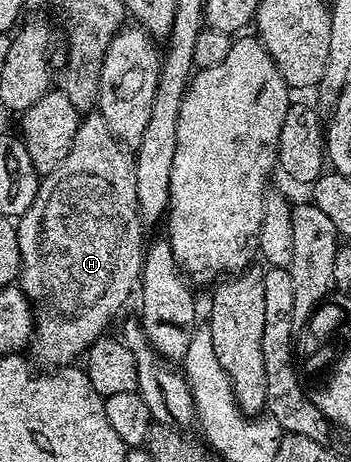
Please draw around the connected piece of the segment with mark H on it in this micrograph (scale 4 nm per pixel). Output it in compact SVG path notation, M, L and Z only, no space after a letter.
M87 113L80 118L77 137L61 165L53 169L48 175L42 176L39 192L29 205L29 209L17 220L17 230L19 232L19 277L18 286L22 287L23 292L31 301L33 308L33 334L29 344L30 358L34 360L40 368L58 369L61 367L72 366L75 359L84 354L88 347L93 345L93 341L108 330L111 318L123 307L123 302L127 298L132 298L133 292L138 288L143 273L143 257L145 254L145 242L143 243L143 234L145 228L139 220L139 210L137 209L137 173L135 172L135 156L124 144L116 139L109 125L105 125L105 117L98 113Z

